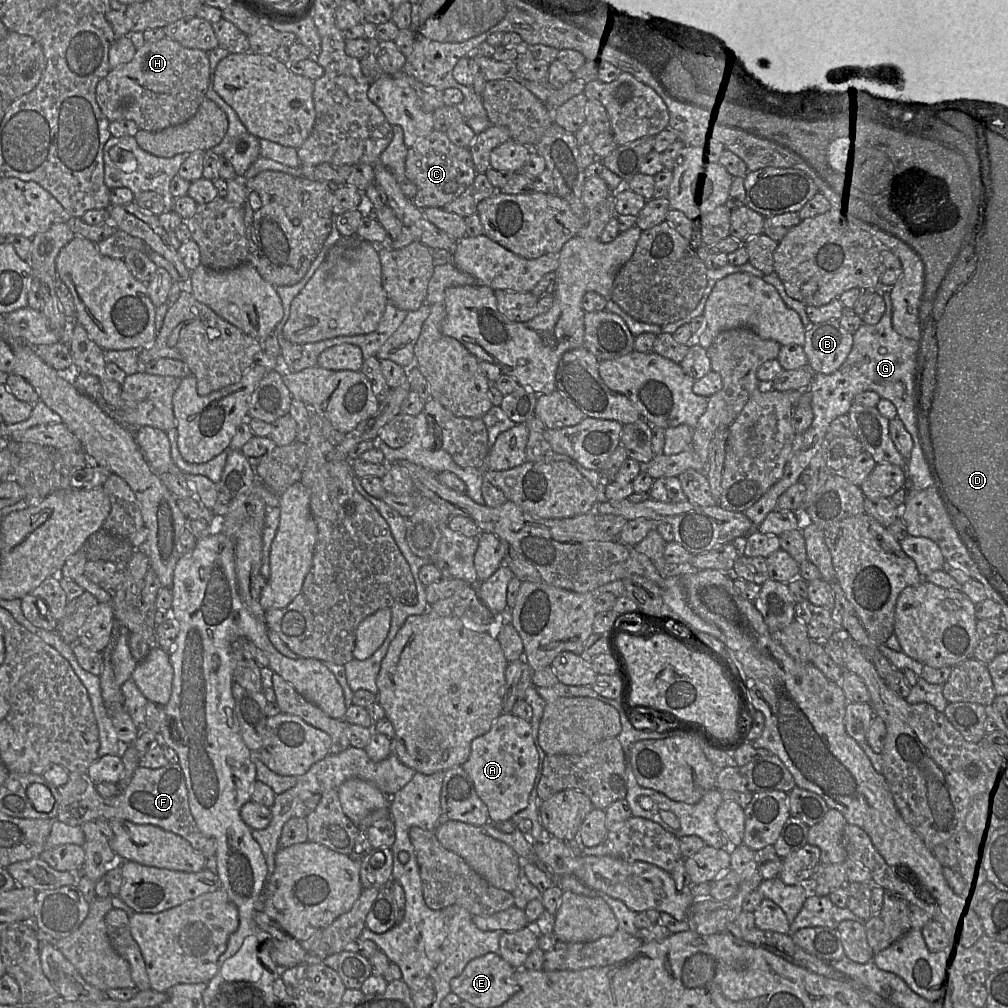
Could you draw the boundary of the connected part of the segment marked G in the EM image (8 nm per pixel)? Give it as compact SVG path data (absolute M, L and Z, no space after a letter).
M881 289L886 303L883 316L876 324L861 324L853 335L852 349L841 367L831 374L815 373L808 387L813 410L813 421L810 427L796 434L783 476L744 511L754 529L757 529L765 517L776 508L779 496L799 481L804 469L820 450L822 440L819 441L819 439L825 424L828 424L832 416L832 419L836 419L840 415L847 414L854 398L862 392L873 391L880 398L891 401L896 408L897 417L911 435L912 441L919 441L916 418L919 341L903 337L894 330L893 307L889 291L889 289Z

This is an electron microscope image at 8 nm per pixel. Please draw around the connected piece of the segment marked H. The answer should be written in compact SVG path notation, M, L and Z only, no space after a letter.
M168 38L145 41L136 49L133 59L111 69L96 86L96 101L104 116L110 121L132 120L139 129L155 132L188 121L206 98L210 77L208 52L183 47Z

